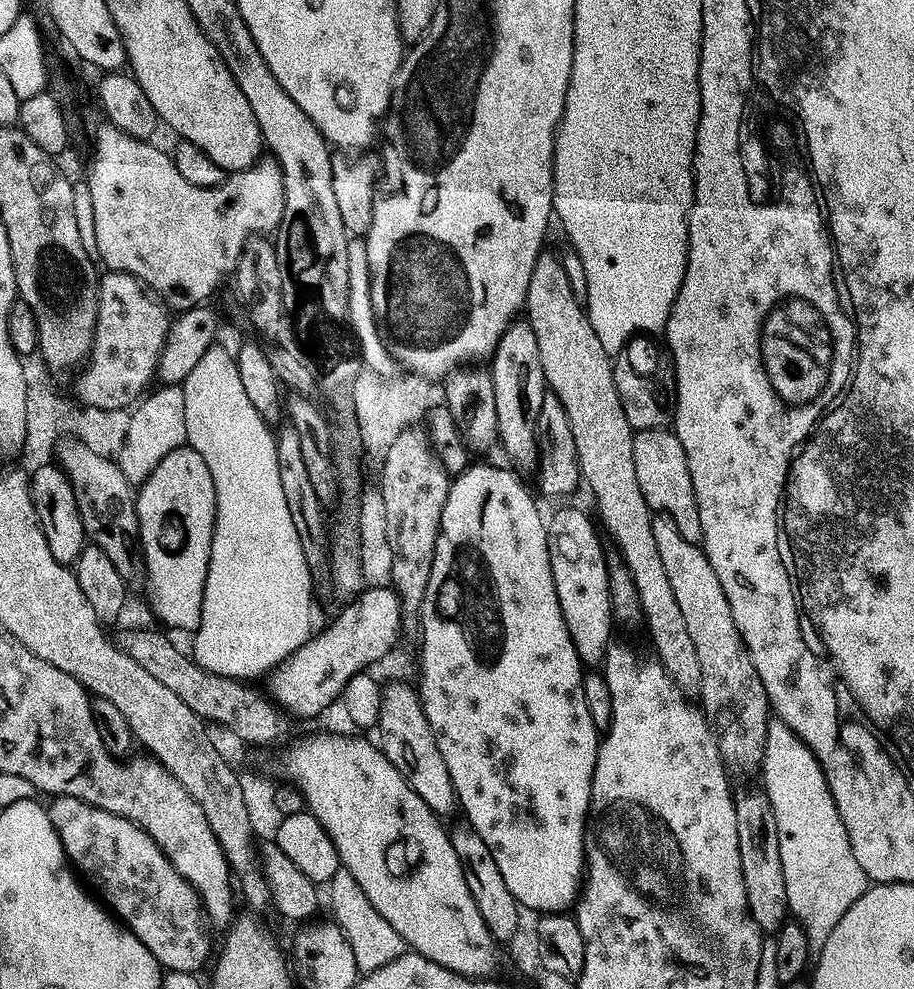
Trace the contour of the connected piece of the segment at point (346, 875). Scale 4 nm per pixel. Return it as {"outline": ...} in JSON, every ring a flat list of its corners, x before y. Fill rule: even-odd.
{"outline":[[344,867,338,869,334,878,328,881,326,891,332,903,331,919,342,930,342,934,346,934,346,942,350,942,357,973,378,970,405,952,406,945,402,936,390,926,390,922,386,922,386,918,382,918,382,914,378,914,378,910,374,910,374,906,370,906,370,898,366,898,362,886,354,882,354,874,350,874,350,870]]}

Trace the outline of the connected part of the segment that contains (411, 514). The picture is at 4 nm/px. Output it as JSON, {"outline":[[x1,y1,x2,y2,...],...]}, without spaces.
{"outline":[[409,426,401,430,391,444,378,474,378,485,386,508,386,534,390,549,393,550,390,584,400,599,403,635,415,637,420,631,420,607,426,594,426,582,430,582,450,475,437,456,429,433,423,427,420,429,420,426]]}

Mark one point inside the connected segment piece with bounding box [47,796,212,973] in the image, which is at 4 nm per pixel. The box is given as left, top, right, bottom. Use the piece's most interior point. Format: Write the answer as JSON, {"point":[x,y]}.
{"point":[164,911]}

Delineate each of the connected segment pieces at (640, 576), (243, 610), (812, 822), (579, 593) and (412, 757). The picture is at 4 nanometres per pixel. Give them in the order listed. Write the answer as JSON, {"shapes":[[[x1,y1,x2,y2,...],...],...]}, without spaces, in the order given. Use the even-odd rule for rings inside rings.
{"shapes":[[[541,251,534,262,534,274,530,274,530,286,524,299,526,319,534,330,534,338,538,338,538,358,542,358,544,383,562,402,562,410,566,410,566,418,570,418,570,434,574,434,574,450,578,454,578,466,583,487,592,491,592,500,596,503,595,515,600,515,599,523,604,523,603,531,612,535,616,548,620,551,619,559,628,568,637,588,640,600,642,624,648,627,648,636,652,639,655,659,670,674,670,678,686,694,699,693,702,686,702,669,698,663,698,653,694,650,694,642,690,639,686,621,682,619,682,610,678,610,678,598,674,598,674,590,670,590,670,578,666,578,666,566,662,566,662,558,658,558,658,550,654,542,652,529,653,511,648,507,646,498,638,486,638,474,634,474,634,430,626,422,626,410,622,410,622,402,618,398,618,390,614,386,612,373,613,357,598,342,598,334,594,334,594,326,590,326,590,318,585,305,574,298,574,289,570,286,570,278,566,274,566,266,562,266,557,253]],[[213,346,198,358,198,366,190,370,190,374,182,381,184,397,186,398,186,434,187,443,198,454,202,454,202,462,206,462,210,470,210,478,214,478,214,490,216,491,216,521,214,522,214,534,210,546,210,562,208,563,208,577,204,587,202,598,202,614,200,624,194,630,196,636,196,649,190,652,191,659,195,660,199,668,205,668,216,676,231,676,233,678,252,678,248,676,260,676,271,673,274,668,281,665,289,656,309,640,308,615,312,612,312,600,314,601,314,589,310,570,307,569,305,555,302,552,302,544,298,538,298,532,290,518,289,507,283,498,282,485,278,476,278,454,276,453,276,437,273,429,265,424,264,419,250,406,250,398,246,398,246,390,242,386,242,378,238,378,238,366,235,355,224,348]],[[783,726,769,727,763,776,762,788,772,804,777,823,778,852,785,878,788,912,791,919,806,930,809,953,819,954,834,926,842,922,842,914,846,914,846,910,850,910,850,906,854,906,854,902,868,891,870,881,850,850,850,838,846,826,842,826,838,806,834,806,822,766,794,730]],[[560,508,553,514,552,520,550,516,547,521,548,553,554,590,562,606,566,630,570,630,574,650,580,655,581,665,600,666,603,665,604,656,614,640,612,637,614,617,608,589,610,560,604,557,604,548,600,545,601,533,593,517,589,516,580,508]],[[388,682,382,689,378,725,380,751,400,771,402,778,406,778,418,798,422,798,422,802,426,802,437,816,447,818,452,811,457,811,456,791,450,782,450,770,446,770,446,762,442,762,442,750,438,750,434,730,430,730,419,691,413,685,411,688,408,682]]]}

